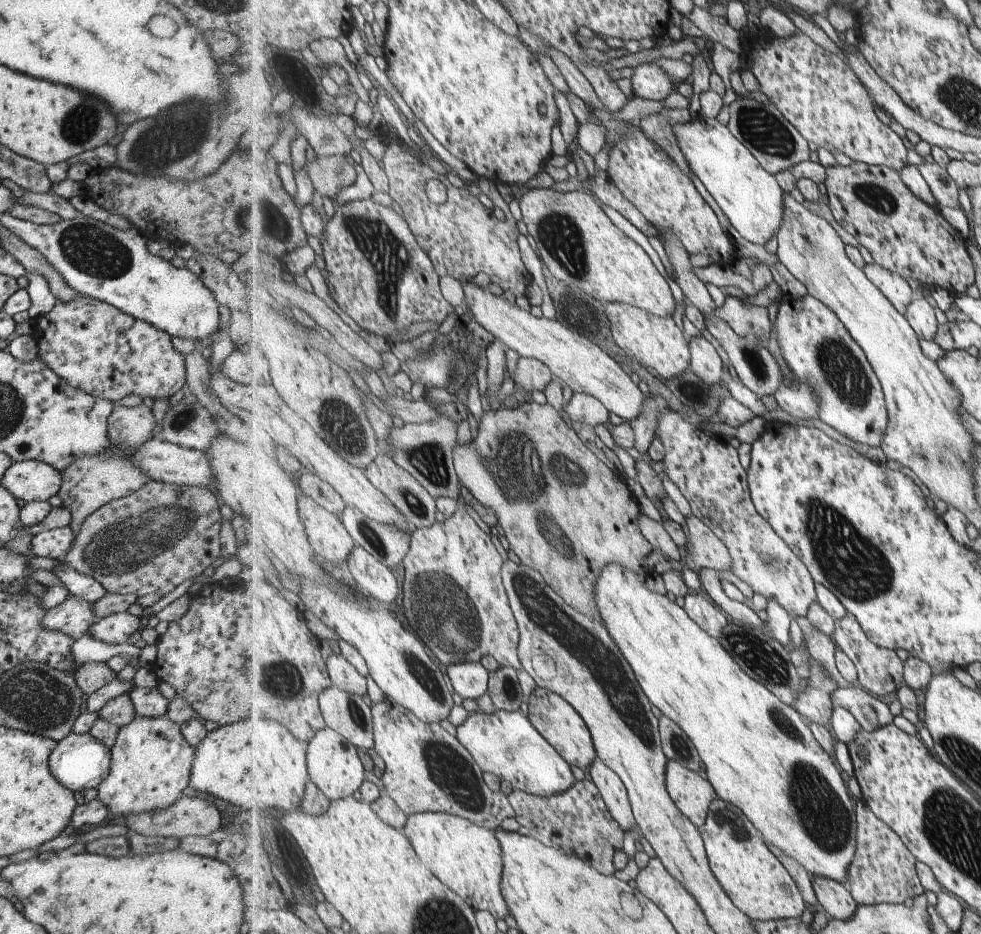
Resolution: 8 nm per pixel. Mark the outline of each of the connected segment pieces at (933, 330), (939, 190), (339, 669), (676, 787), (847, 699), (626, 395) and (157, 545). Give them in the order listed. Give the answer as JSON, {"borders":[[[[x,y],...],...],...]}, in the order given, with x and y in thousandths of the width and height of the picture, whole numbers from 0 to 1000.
{"borders":[[[[948,319],[935,320],[927,327],[923,336],[942,367],[951,366],[959,349],[955,345],[955,336],[953,336],[951,327]]],[[[954,173],[941,175],[935,180],[959,223],[978,224],[980,221],[978,218],[978,199],[964,180],[957,178]]],[[[338,699],[331,707],[337,733],[356,743],[370,746],[374,743],[374,726],[368,724],[360,711],[356,711],[350,701]]],[[[682,814],[679,840],[692,867],[715,889],[723,874],[726,859],[732,853],[723,834],[719,835],[693,816]]],[[[880,734],[855,736],[848,743],[848,754],[850,758],[865,759],[882,783],[890,784],[910,773],[911,764],[907,755],[898,752]]],[[[482,299],[470,302],[470,306],[474,313],[473,323],[478,335],[517,373],[524,375],[531,382],[549,384],[558,389],[566,403],[580,412],[586,421],[606,424],[622,440],[628,441],[639,451],[644,451],[660,439],[659,425],[651,418],[651,413],[611,368],[604,368],[600,362],[580,353],[567,342],[543,338],[539,332],[517,323],[513,317],[501,313],[497,307],[484,304]]],[[[150,515],[129,532],[112,535],[93,550],[80,563],[74,585],[62,601],[76,612],[93,617],[109,635],[120,637],[172,636],[180,627],[189,627],[193,619],[202,619],[217,607],[224,592],[223,570],[227,545],[223,531],[211,521],[168,518]]]]}

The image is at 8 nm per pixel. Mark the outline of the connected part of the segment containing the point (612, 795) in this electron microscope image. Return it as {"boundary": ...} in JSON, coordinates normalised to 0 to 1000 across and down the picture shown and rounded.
{"boundary":[[[611,810],[601,818],[600,825],[624,873],[638,890],[643,889],[649,877],[635,834]]]}

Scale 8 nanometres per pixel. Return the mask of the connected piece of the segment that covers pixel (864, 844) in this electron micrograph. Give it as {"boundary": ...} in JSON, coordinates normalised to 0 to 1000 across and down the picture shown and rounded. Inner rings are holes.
{"boundary":[[[880,854],[874,857],[874,878],[875,907],[869,926],[865,928],[863,949],[870,961],[877,969],[897,969],[906,967],[909,969],[920,968],[925,961],[933,961],[936,957],[943,955],[937,948],[935,931],[933,931],[933,915],[930,910],[920,901],[920,898],[910,889],[905,881],[900,880],[888,865],[886,865]]]}

